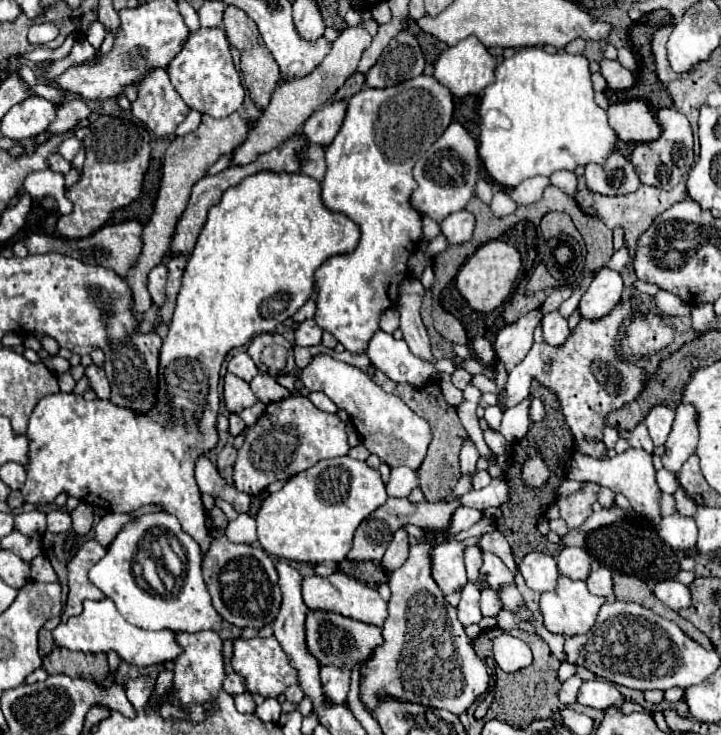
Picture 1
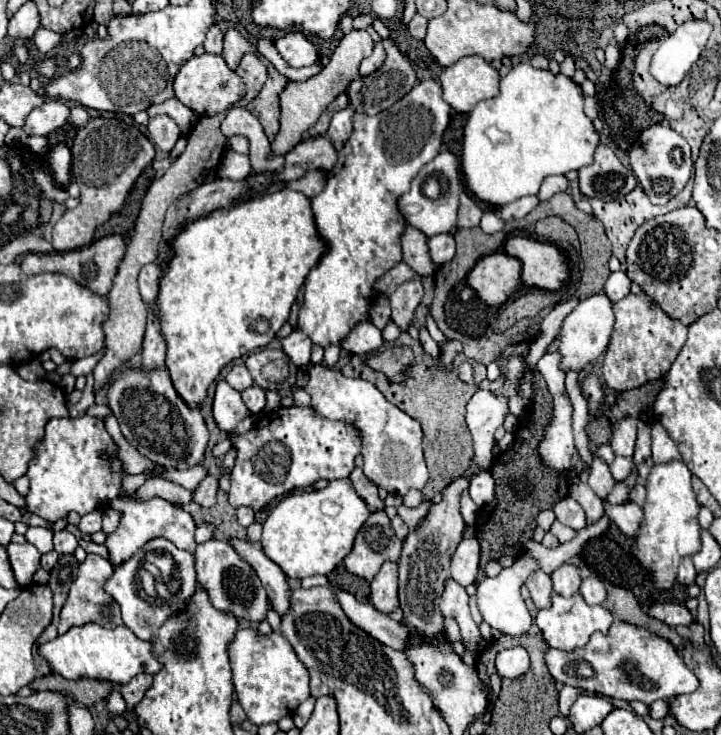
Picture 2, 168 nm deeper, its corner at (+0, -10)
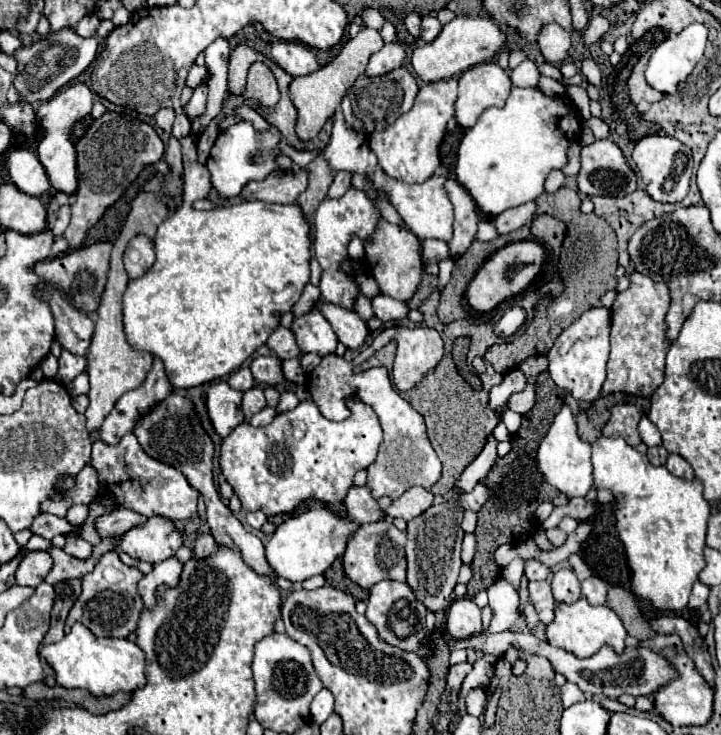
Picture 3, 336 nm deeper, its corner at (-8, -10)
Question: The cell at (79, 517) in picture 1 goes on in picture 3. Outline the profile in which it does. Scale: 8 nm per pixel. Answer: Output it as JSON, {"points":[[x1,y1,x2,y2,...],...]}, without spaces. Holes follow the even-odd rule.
{"points":[[74,505,66,513,66,521,70,525,80,525,86,519,86,515,88,515,88,507,86,505]]}

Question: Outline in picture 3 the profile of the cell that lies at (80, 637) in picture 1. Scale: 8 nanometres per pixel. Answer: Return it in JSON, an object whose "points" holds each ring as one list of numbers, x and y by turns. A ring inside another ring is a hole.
{"points":[[76,623,62,641,52,643,52,645,44,645,40,649,40,657,44,657,48,661,48,665,54,669,56,683,66,689,78,687,78,689,90,691,92,695,114,695,118,691,134,693,136,689,146,685,146,675,144,675,146,659,144,659,144,651,136,643,132,643,128,639,98,639,82,623]]}

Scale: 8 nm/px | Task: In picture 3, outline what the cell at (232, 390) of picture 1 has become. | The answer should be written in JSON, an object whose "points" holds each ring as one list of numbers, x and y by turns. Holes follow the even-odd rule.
{"points":[[226,381,212,383,206,389,206,411,216,433,222,439,230,435,230,431,244,421,240,403,242,403,242,393,232,389]]}

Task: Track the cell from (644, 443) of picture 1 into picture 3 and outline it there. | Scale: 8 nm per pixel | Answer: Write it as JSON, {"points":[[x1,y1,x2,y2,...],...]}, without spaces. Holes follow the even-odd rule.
{"points":[[614,405,610,409,610,419,602,427,602,435,618,435,622,437,628,445,638,447,642,443,638,435,638,421,640,421,640,411,634,405]]}

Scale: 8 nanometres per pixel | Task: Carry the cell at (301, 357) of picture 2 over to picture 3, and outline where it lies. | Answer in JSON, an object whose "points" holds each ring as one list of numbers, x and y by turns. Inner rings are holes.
{"points":[[276,327,268,341,266,341,266,347,280,359,290,359,290,357,302,357,298,345,296,345,296,339,294,339,294,333,286,327]]}

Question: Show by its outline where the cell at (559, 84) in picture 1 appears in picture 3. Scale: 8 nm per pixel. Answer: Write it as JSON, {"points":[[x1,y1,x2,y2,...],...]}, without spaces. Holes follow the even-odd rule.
{"points":[[512,87,502,109,486,109,478,123,466,131,456,157,456,181,470,193,484,215,496,217,542,195,546,175,566,165,566,149,578,137,580,115,566,99,548,97,538,87]]}

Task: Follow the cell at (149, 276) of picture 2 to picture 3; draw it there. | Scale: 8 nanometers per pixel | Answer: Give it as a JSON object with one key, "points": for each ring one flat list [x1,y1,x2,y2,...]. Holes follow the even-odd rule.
{"points":[[136,235,130,239,126,253,124,253,124,269,130,279,142,277,148,267,154,263,154,245,146,235]]}

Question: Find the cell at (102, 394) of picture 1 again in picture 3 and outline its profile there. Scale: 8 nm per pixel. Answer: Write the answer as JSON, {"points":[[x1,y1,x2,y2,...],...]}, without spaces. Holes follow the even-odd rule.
{"points":[[84,372,78,375,78,377,76,377,72,381,72,386,73,386,73,394,75,396,87,394,88,389,90,389,88,374]]}

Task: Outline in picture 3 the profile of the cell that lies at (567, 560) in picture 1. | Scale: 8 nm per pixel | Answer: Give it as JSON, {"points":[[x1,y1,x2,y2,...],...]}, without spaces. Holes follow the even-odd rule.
{"points":[[560,569,552,575,552,593,558,603,574,603,580,599,580,581,572,569]]}

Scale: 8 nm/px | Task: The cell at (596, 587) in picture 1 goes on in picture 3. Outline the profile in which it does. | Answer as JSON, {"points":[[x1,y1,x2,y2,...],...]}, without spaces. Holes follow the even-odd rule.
{"points":[[590,577,582,581,582,597,588,599,590,605,604,605,610,585,598,577]]}

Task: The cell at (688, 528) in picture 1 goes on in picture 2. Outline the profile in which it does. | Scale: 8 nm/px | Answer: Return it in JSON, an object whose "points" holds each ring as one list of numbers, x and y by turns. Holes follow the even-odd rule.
{"points":[[686,555,686,557,682,557,682,561,680,561,680,565,678,565,678,581,684,583,684,585,690,585,690,583,694,583,694,577,696,577,694,563,692,563,692,559]]}

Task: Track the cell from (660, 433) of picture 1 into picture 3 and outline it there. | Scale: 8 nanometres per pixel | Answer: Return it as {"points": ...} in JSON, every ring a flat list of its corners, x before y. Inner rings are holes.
{"points":[[670,455,668,463,666,463,666,469,676,477,682,477,682,479,688,479,688,481,694,479,694,471,692,471,690,463,686,459,682,459,680,455]]}

